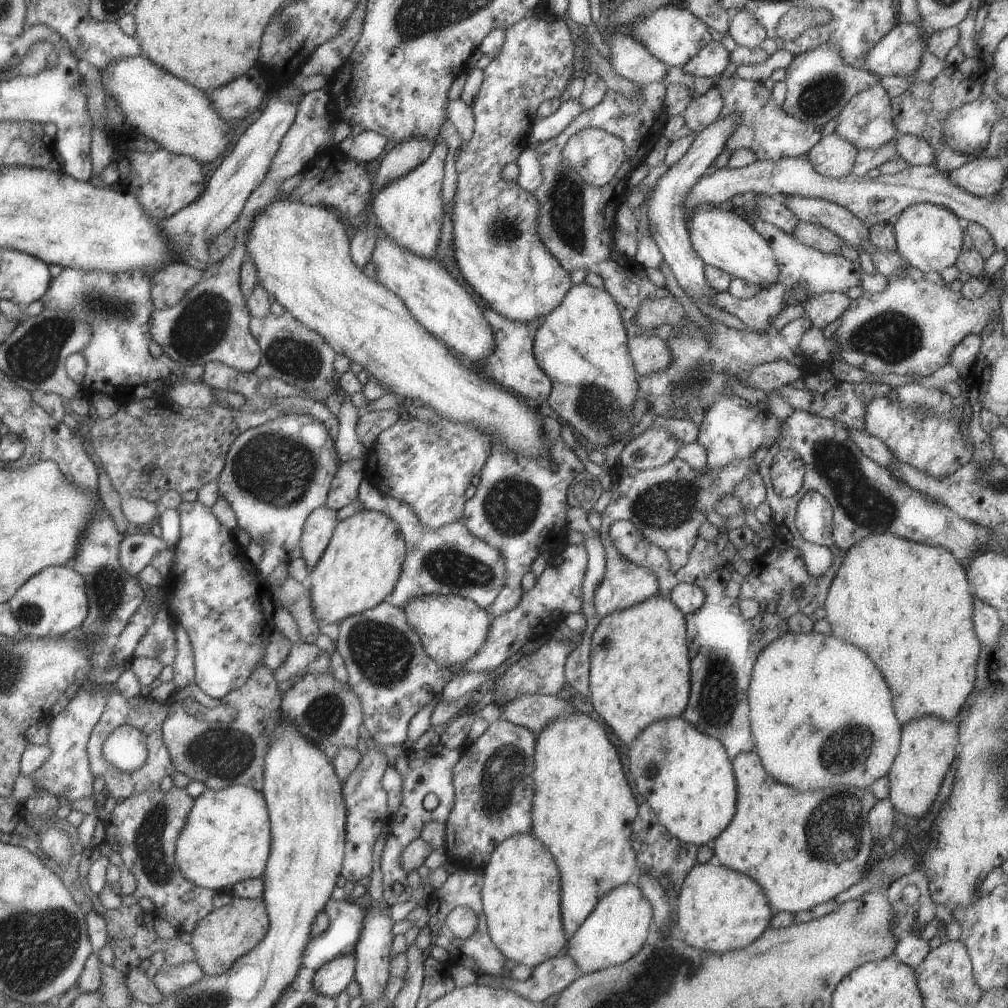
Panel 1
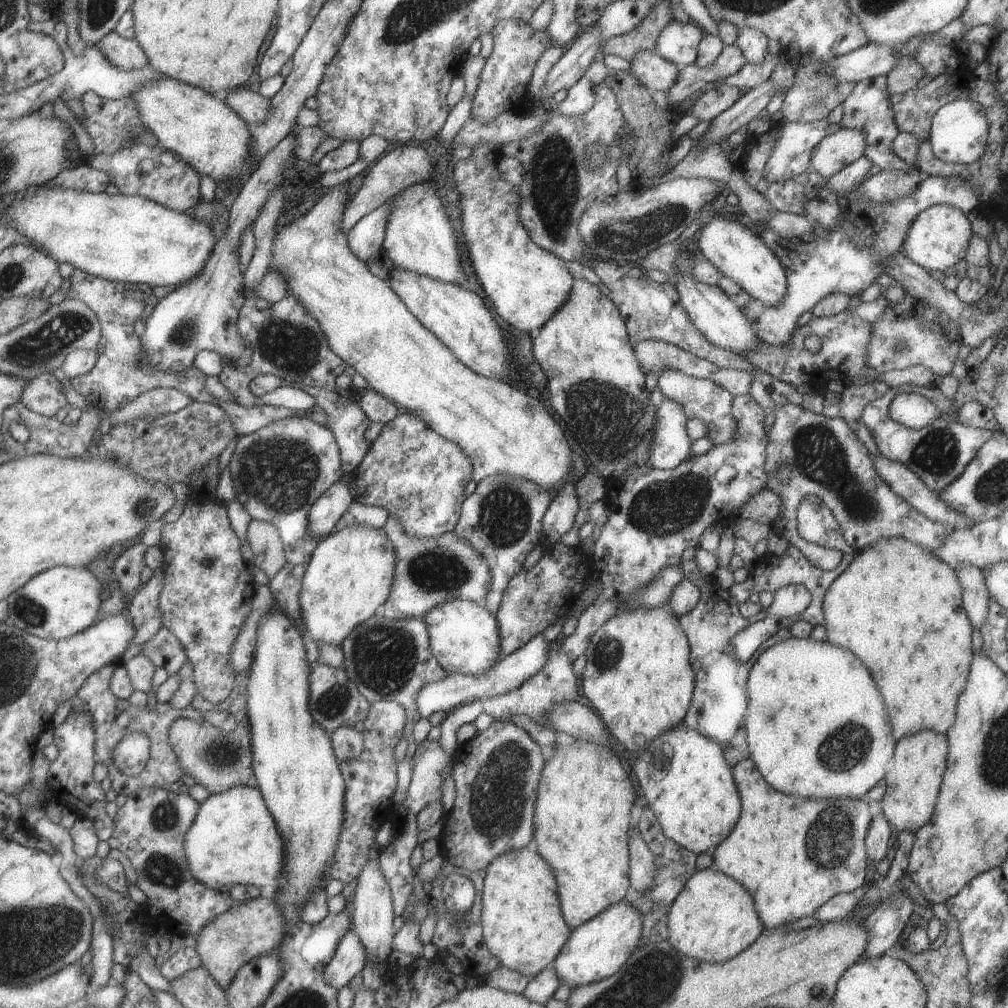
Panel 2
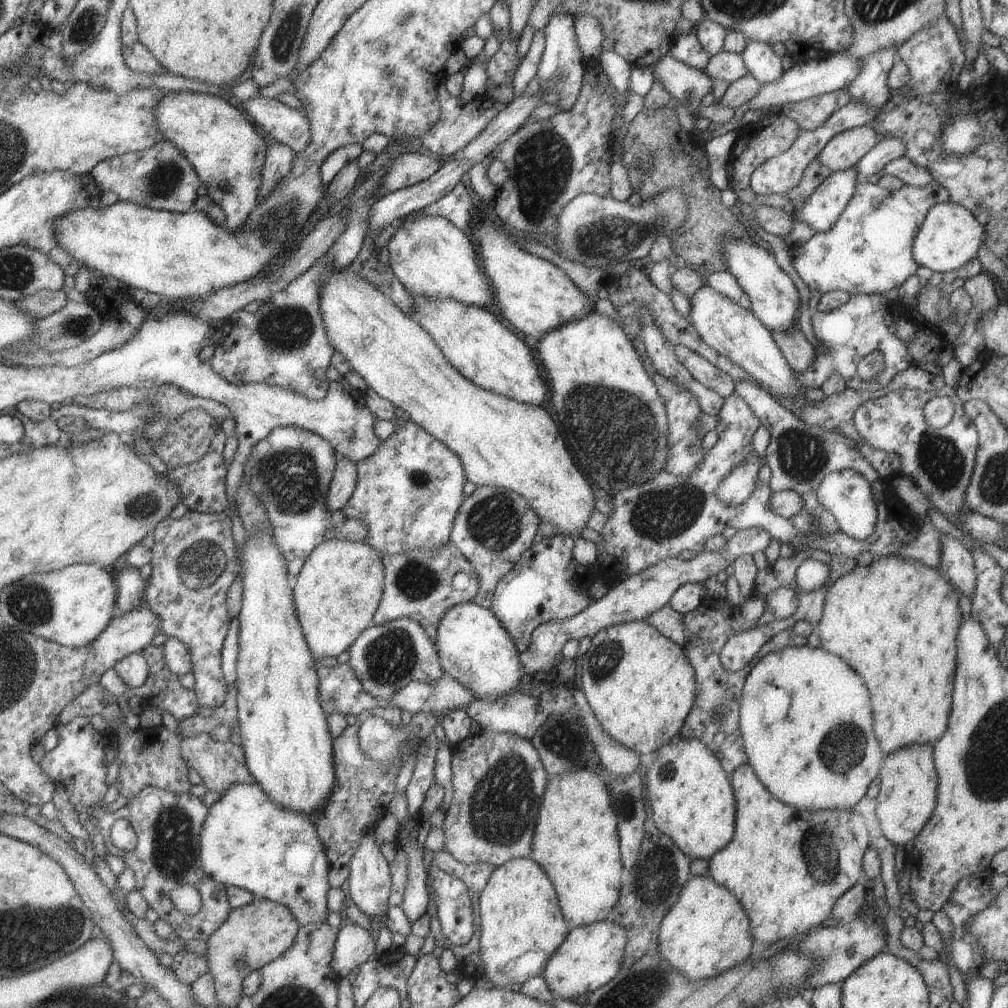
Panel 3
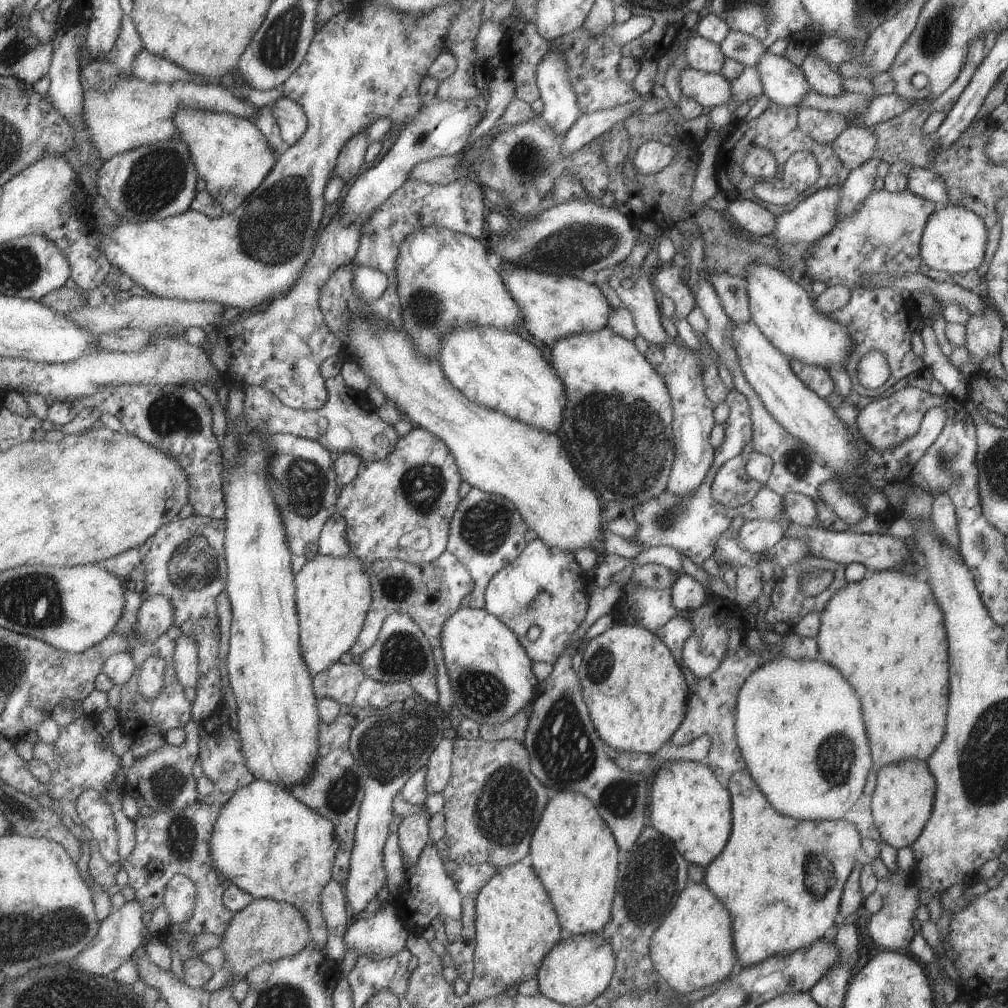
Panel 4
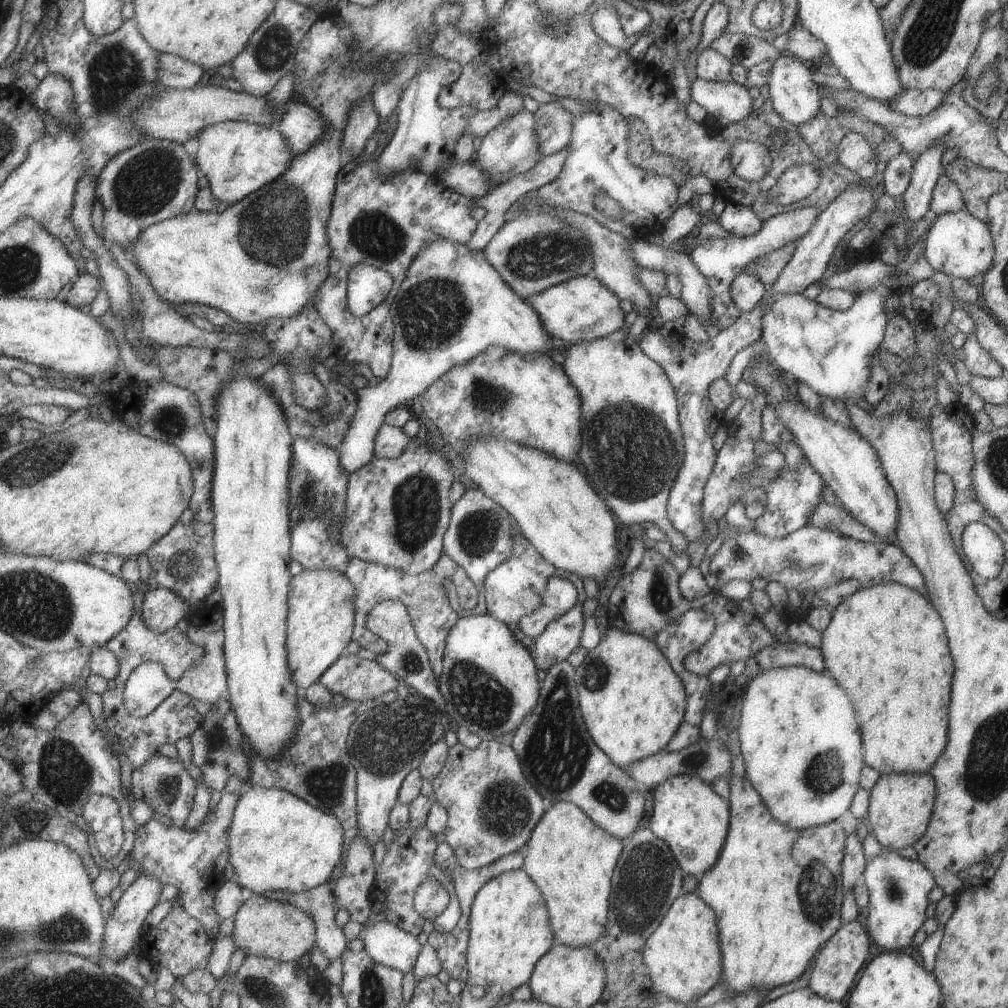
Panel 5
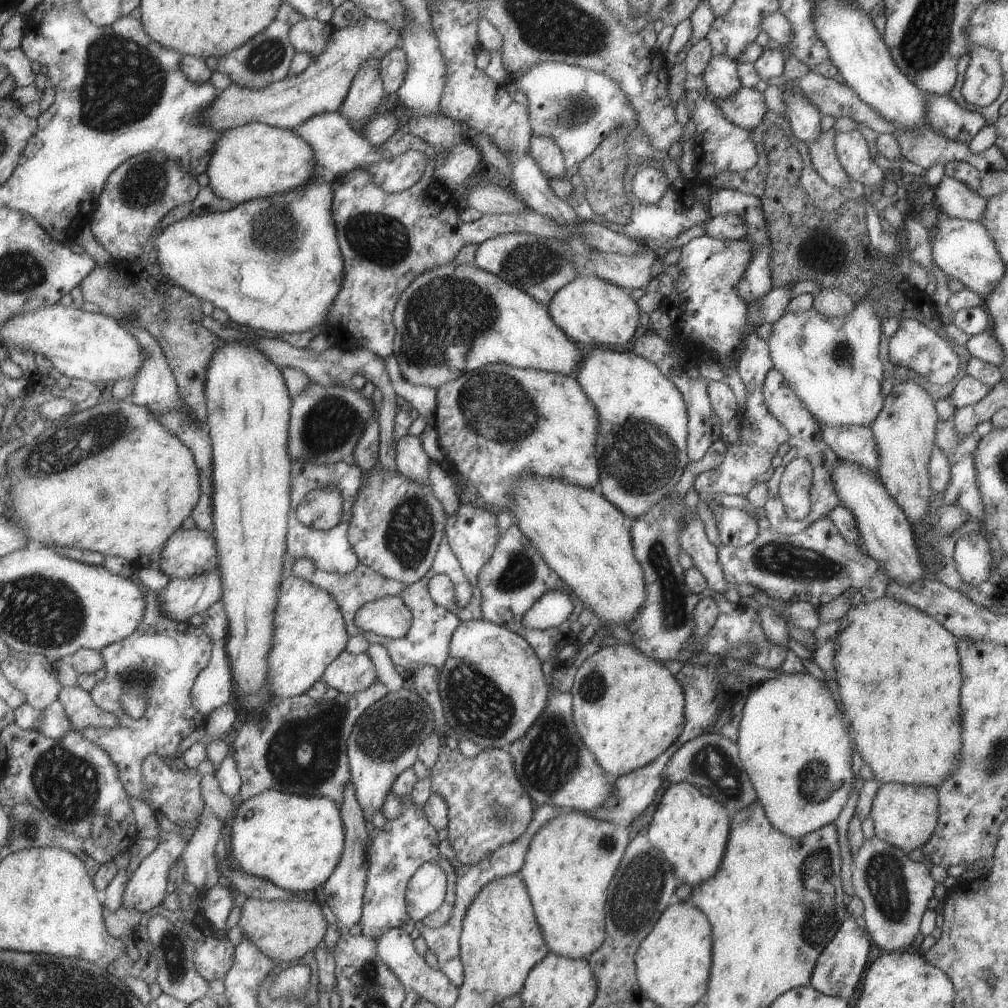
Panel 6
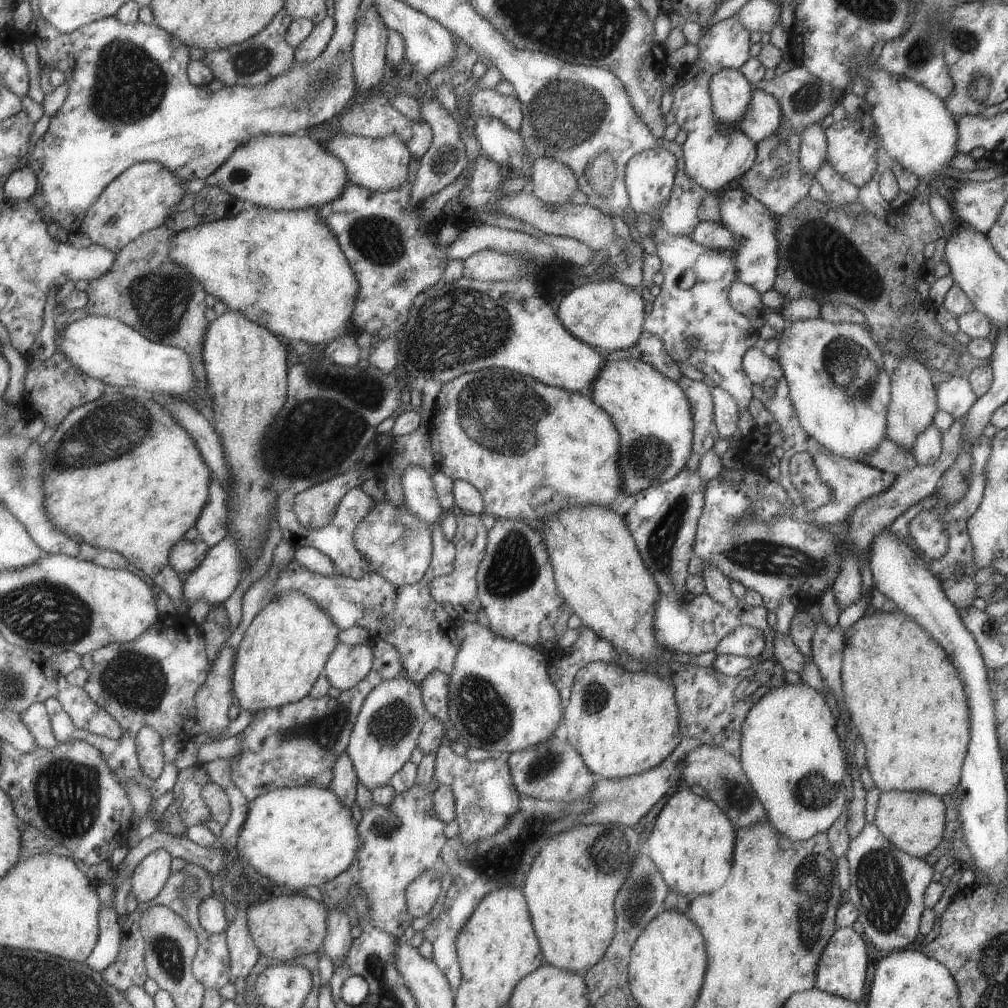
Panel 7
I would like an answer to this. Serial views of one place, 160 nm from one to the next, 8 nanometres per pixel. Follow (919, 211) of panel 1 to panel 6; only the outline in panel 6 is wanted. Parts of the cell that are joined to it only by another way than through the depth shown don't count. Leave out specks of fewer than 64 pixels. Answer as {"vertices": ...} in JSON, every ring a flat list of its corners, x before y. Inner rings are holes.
{"vertices":[[947,216,939,220,936,227,937,233,931,244,934,265,945,275,957,278,965,289,972,290,984,298,1004,275,1001,257,987,229,979,221]]}

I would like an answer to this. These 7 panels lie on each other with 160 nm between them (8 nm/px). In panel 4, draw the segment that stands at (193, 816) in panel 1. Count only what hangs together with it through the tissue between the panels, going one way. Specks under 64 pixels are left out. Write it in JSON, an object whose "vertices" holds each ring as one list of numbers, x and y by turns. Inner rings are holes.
{"vertices":[[253,779,251,783,235,790,222,804,211,829,209,856,213,869,226,876,231,885,244,890,253,899,273,899,293,905,308,924,311,940,323,949,328,928,320,909,320,892,331,879,337,847,333,825,326,818,299,802,289,790,267,781]]}

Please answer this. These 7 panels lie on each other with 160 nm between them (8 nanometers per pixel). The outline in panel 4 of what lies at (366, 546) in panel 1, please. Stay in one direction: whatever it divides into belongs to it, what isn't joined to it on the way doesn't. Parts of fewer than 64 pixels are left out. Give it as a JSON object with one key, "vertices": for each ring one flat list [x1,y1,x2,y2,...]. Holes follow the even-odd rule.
{"vertices":[[351,552,340,557,316,554,294,574,299,648,311,676,337,662,361,632,372,601,369,573,364,564]]}

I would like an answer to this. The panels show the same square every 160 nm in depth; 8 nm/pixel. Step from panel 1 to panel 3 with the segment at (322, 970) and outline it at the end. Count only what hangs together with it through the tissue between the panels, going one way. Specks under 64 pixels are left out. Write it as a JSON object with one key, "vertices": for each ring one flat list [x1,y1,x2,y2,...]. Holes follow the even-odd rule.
{"vertices":[[356,923,345,924,336,932,330,967,339,979,374,956,375,941,371,935,370,930]]}

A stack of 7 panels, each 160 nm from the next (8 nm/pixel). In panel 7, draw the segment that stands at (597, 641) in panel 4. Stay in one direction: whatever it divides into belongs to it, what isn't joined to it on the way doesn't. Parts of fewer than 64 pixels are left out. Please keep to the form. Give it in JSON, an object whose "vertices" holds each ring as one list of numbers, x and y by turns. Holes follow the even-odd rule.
{"vertices":[[593,661,582,666,574,676,570,697,563,706,561,732,591,772,601,778,620,779,657,766,679,744,678,718,679,711,670,677,651,670,629,672,618,663]]}

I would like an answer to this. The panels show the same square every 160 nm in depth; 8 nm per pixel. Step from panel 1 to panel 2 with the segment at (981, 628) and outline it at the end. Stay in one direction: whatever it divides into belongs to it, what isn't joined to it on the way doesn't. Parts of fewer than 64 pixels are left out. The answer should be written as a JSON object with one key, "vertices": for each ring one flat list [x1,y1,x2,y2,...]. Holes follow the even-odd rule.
{"vertices":[[968,566,956,569,955,572,961,585,962,607,972,628,979,631,986,621,990,599,982,569]]}

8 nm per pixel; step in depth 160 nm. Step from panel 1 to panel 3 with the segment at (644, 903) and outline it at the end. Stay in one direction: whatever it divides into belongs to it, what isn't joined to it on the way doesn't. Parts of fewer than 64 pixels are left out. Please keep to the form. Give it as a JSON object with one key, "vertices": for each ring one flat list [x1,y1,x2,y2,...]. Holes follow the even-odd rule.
{"vertices":[[609,918,570,929,546,962,542,975,547,986,564,999,588,995,617,974,626,942,626,930]]}

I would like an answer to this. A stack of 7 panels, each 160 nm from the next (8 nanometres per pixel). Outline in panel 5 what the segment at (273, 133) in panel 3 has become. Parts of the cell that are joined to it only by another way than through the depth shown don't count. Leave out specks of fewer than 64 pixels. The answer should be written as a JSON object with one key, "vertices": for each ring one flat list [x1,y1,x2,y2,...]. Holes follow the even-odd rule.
{"vertices":[[293,100,285,104,277,127,293,155,306,151,324,130,320,116,308,104]]}

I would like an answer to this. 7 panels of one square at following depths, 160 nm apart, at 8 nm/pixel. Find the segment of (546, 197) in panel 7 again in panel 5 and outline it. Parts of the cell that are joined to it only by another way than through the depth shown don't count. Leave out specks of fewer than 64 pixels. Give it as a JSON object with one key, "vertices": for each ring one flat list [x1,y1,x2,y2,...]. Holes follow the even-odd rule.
{"vertices":[[557,101,539,104,534,114,534,131,540,155,550,155,568,144,572,114]]}

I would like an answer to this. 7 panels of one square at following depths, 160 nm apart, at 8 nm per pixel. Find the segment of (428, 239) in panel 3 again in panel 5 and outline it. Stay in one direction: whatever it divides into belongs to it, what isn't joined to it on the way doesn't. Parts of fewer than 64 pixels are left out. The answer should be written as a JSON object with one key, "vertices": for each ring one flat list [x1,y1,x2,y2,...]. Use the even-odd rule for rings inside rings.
{"vertices":[[437,239,424,244,410,260,405,278,391,301,389,312,394,326,390,369,376,385,367,384,355,390,356,411,337,450,339,464,348,473,365,466,374,457,374,436,378,426,384,422,384,414,390,408,399,404,401,406,405,400,422,394,426,386,439,375,443,375,453,365,471,360,489,345,499,345,521,354,545,353,559,364,562,362,562,354,557,354,552,349,558,343,542,330,536,312,509,288,495,268,487,262,482,249,470,249,466,243]]}

